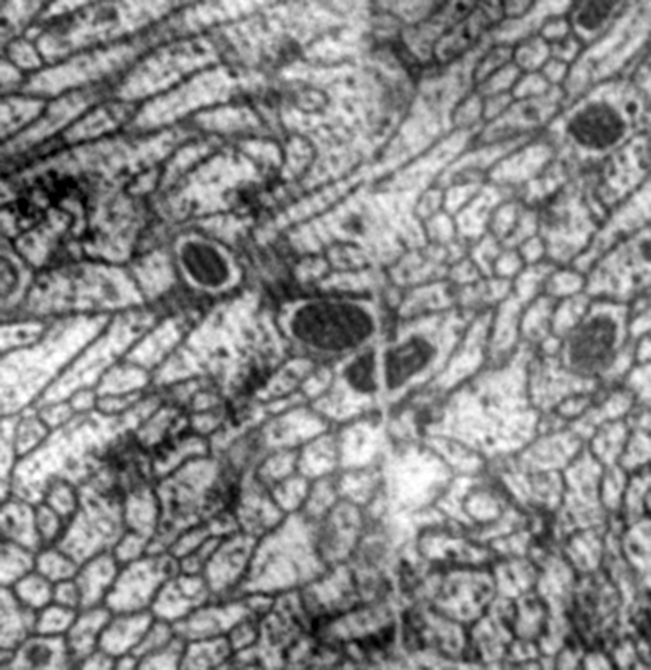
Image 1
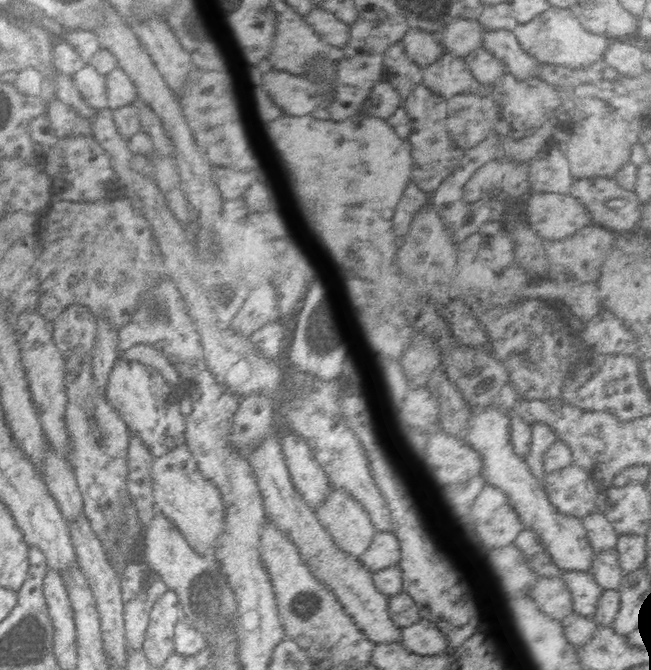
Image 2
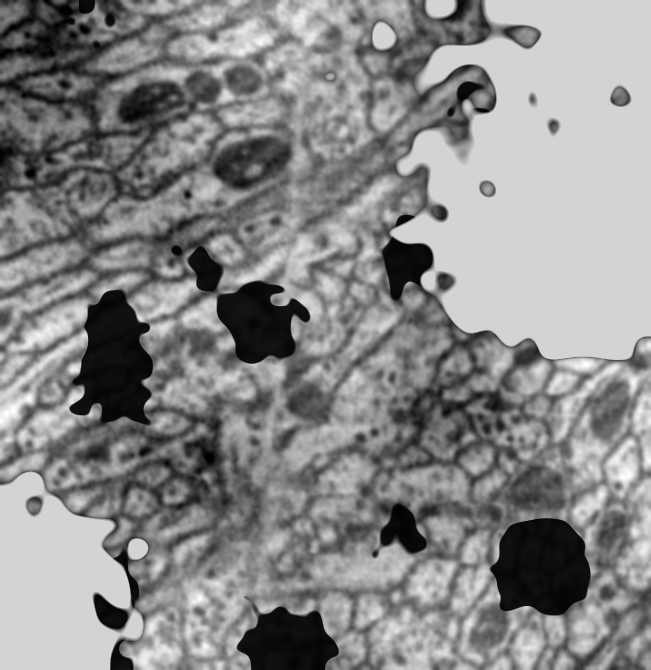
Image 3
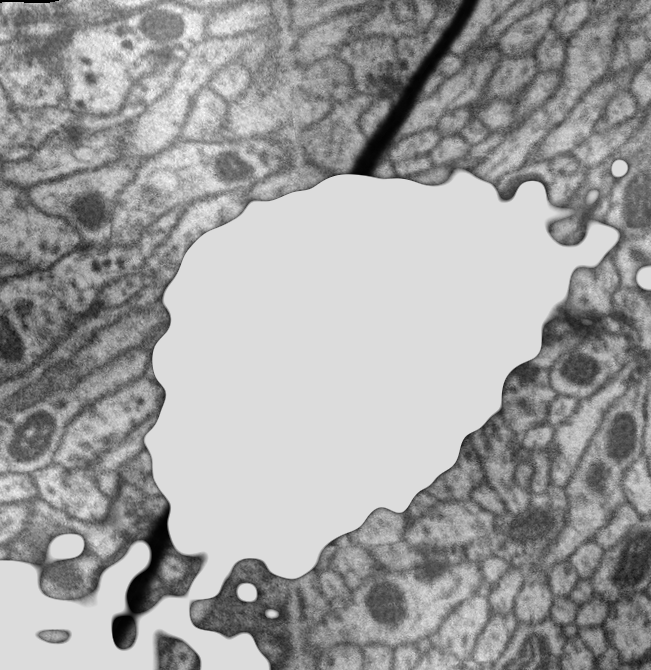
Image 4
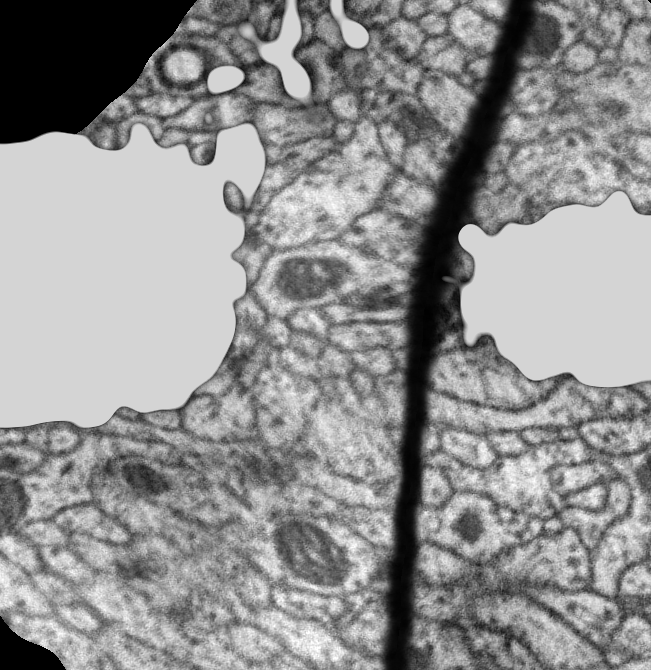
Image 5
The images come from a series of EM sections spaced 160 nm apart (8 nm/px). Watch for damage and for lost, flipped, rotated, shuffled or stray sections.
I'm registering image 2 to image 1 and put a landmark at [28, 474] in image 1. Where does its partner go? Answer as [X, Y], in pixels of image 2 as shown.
[455, 629]

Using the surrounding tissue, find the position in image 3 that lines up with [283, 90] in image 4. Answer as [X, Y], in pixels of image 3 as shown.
[301, 12]

